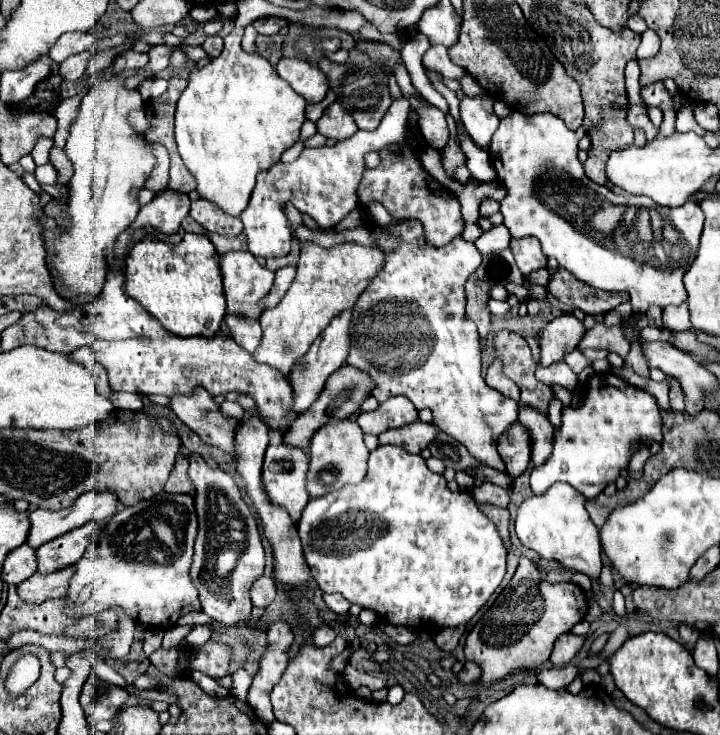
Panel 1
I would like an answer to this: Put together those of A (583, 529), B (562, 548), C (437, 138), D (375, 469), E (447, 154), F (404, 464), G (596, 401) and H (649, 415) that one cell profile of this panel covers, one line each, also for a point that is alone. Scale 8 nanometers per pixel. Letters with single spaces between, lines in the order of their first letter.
A B
C
D F
E
G H

